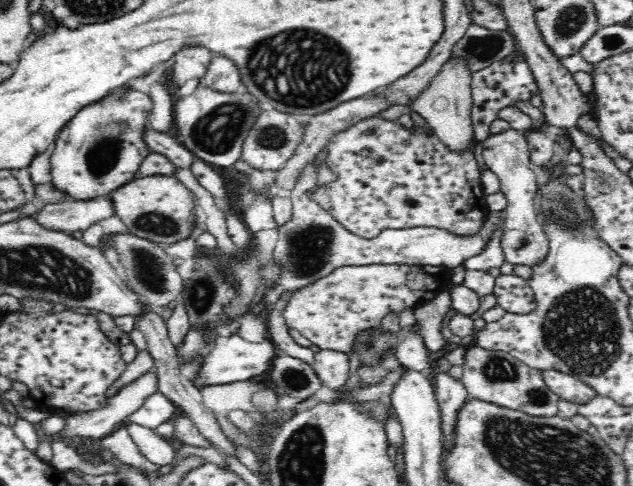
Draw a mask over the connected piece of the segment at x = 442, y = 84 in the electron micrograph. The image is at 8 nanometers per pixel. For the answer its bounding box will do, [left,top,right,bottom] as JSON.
[371,56,474,151]

